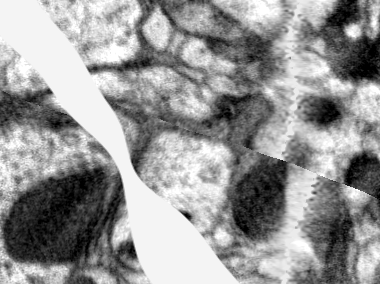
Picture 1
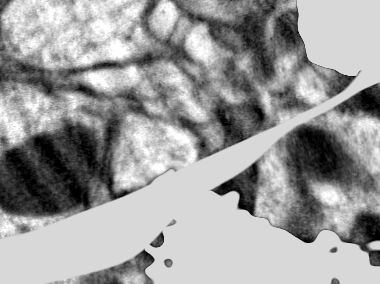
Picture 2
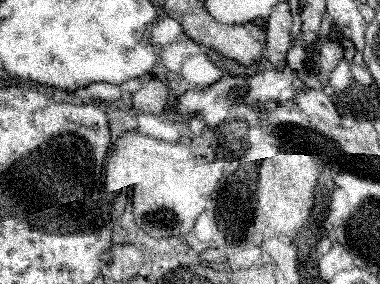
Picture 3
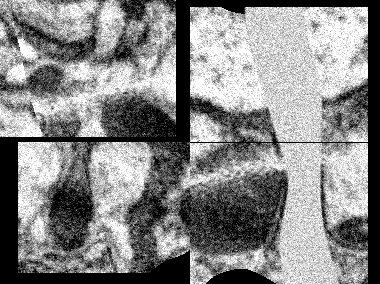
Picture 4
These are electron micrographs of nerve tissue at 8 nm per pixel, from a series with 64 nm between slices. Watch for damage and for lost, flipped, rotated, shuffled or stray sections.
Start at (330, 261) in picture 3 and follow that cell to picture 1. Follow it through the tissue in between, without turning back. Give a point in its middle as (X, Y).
(364, 228)

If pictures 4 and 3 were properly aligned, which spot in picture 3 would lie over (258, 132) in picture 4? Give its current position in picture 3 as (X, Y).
(95, 109)

